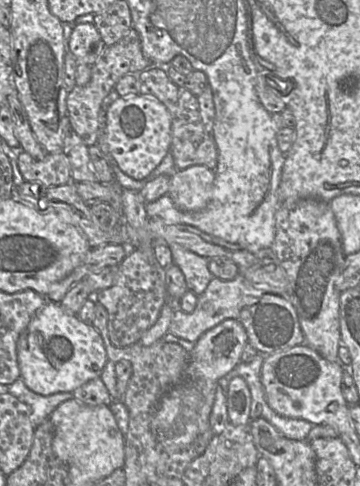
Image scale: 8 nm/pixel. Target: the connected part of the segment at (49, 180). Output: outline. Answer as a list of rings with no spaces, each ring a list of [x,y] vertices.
[[[21,150],[18,151],[17,165],[26,181],[45,186],[60,186],[72,182],[70,163],[63,152],[48,153],[43,160],[37,160]]]

